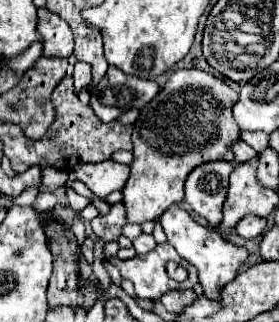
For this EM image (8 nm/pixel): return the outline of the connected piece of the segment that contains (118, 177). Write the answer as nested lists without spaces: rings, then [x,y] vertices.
[[[100,161],[100,163],[82,163],[70,171],[70,181],[78,179],[98,197],[106,197],[112,191],[120,191],[128,181],[128,165],[118,161]]]

